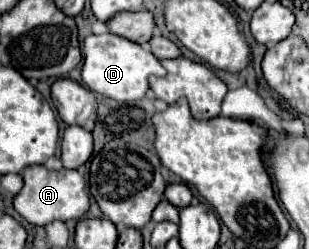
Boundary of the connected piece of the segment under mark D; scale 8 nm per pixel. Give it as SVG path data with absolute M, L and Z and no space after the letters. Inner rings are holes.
M112 33L88 35L82 43L82 55L84 55L82 79L84 79L86 87L100 93L100 95L104 95L104 97L122 101L122 103L142 99L148 91L148 77L150 75L158 75L158 77L166 75L166 69L150 53L148 47L136 45L128 39L116 37Z

